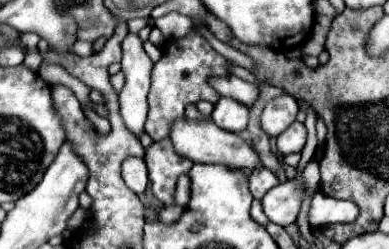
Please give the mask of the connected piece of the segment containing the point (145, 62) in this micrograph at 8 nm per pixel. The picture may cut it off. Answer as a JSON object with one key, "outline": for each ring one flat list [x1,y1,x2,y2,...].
{"outline":[[127,34,123,40,123,60,121,60,121,70,125,72,125,86,119,94,119,102,121,116,135,136,145,132,143,124,147,120,147,94,151,68,153,62,145,54,139,36]]}

